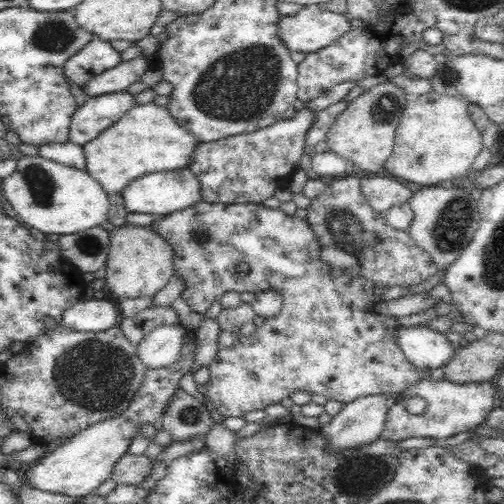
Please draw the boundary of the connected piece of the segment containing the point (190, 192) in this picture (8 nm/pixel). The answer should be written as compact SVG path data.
M187 167L140 176L128 184L121 194L129 212L144 212L151 215L167 215L202 202L200 182Z

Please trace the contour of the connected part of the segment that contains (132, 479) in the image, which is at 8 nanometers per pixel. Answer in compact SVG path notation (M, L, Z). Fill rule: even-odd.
M126 452L116 461L111 478L116 483L140 486L144 478L150 478L151 466L149 457Z

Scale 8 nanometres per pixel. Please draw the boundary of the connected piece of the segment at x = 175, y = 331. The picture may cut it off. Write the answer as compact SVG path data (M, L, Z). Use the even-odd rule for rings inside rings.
M162 325L151 330L137 344L137 355L147 368L168 368L182 352L182 340L187 328L182 325Z

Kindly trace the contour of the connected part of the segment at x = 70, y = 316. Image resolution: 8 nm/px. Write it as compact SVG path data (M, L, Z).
M105 299L80 300L62 313L65 327L84 332L102 332L118 325L120 310L116 302Z

